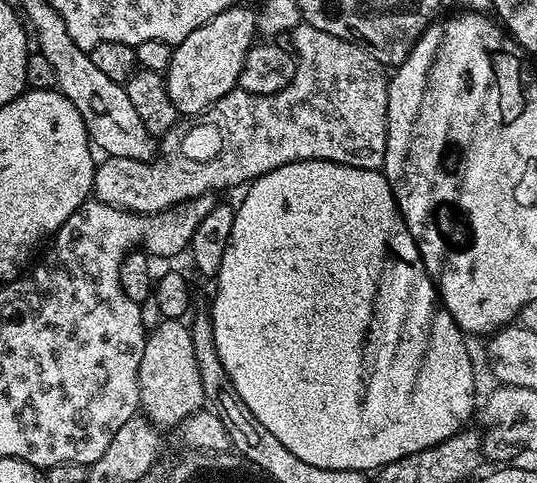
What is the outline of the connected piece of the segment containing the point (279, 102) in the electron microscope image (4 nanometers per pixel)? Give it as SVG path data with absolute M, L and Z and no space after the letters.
M304 23L293 30L291 40L297 58L297 74L287 87L283 87L283 91L260 97L244 93L239 87L234 89L200 114L186 133L181 127L174 127L164 138L165 158L162 161L140 161L132 155L106 156L106 161L102 165L100 162L93 174L96 200L120 209L130 209L133 213L157 213L180 201L192 201L204 193L216 194L217 189L233 189L236 185L252 183L272 169L292 161L334 161L356 169L380 170L385 164L387 151L390 83L381 62L364 45L327 35L327 31L319 31Z

